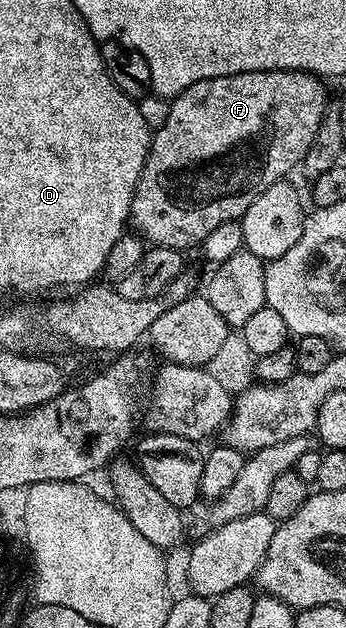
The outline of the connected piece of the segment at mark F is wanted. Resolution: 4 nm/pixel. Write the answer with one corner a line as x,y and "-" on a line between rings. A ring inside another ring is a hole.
250,71
249,73
237,73
236,75
226,75
225,77
213,77
205,81
197,81
189,85
170,100
169,118
165,125
154,128
151,136
151,152
147,154
147,160
143,166
143,172
139,178
139,184
135,186
135,196
131,202
130,226
148,244
157,247
177,247
188,249
187,247
198,248
217,229
217,225
225,225
242,220
244,213
269,189
269,185
282,183
288,178
291,170
298,168
306,157
307,150
314,144
318,133
318,126
321,125
322,117
329,108
327,102
327,91
323,88
324,80
316,77
309,71

